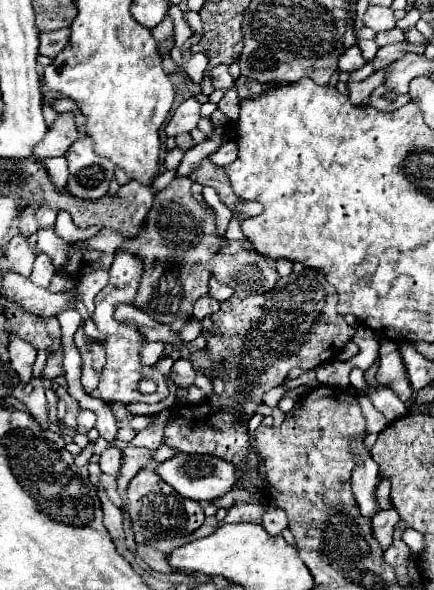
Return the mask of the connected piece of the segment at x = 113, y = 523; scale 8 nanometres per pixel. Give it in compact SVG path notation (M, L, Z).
M101 486L97 488L97 494L99 494L101 506L103 506L103 524L105 524L107 532L111 534L111 538L113 538L113 542L115 542L115 546L117 546L117 552L119 552L121 556L125 556L125 558L135 566L135 556L133 556L133 554L129 552L129 548L125 546L125 532L123 532L123 524L121 524L121 520L123 520L121 508L117 508L117 506L109 500L107 492L105 492Z

